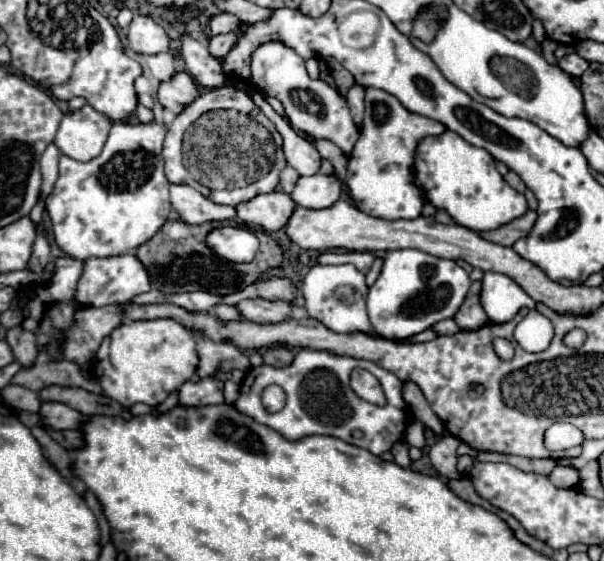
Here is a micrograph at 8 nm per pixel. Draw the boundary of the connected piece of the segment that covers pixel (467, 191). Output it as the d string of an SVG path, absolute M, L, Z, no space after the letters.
M446 130L442 136L424 138L422 144L418 144L416 154L416 184L426 190L428 202L432 202L436 208L446 210L456 224L466 226L474 232L484 232L526 214L528 204L524 194L516 192L504 182L504 178L496 170L494 158L484 148L472 146L456 132Z

